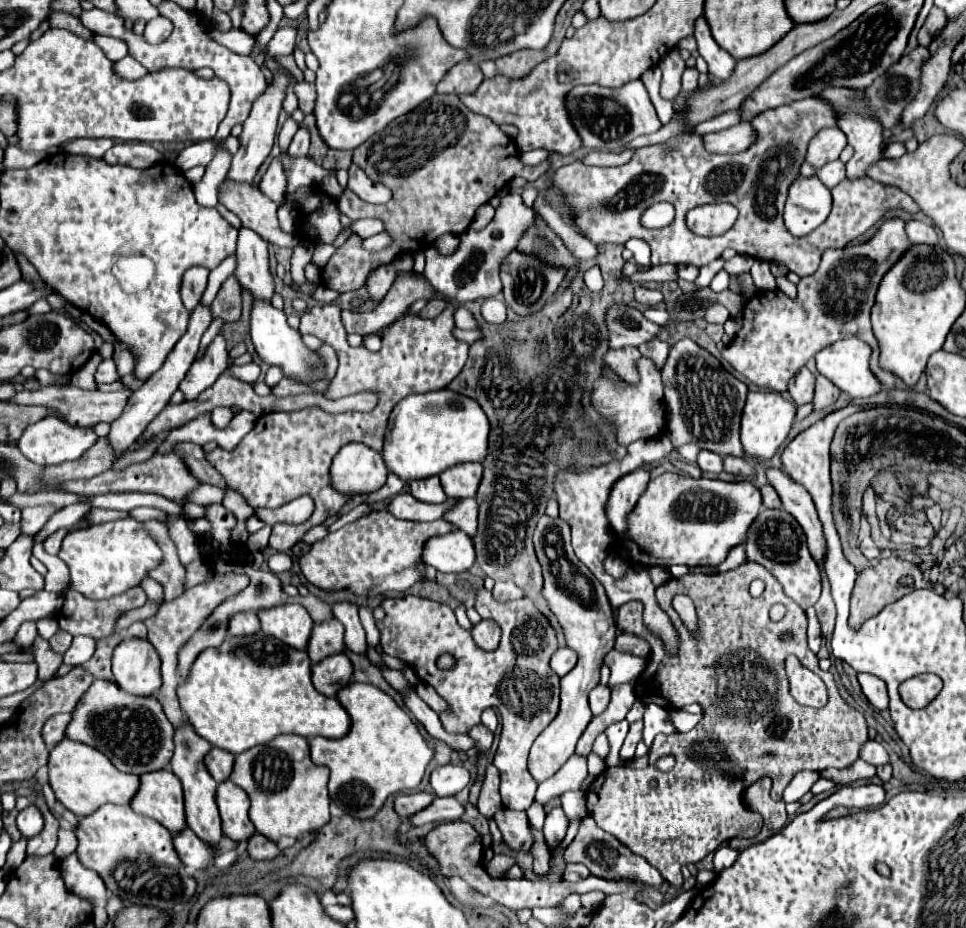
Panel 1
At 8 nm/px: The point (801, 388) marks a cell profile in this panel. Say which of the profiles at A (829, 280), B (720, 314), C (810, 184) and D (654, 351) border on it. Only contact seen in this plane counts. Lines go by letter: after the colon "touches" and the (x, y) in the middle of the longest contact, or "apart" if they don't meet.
A: touches (792, 377)
B: apart
C: apart
D: apart

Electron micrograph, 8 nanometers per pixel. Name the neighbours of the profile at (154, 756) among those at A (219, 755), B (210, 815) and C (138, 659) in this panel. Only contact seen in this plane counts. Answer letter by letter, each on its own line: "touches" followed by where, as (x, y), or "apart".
A: apart
B: touches (173, 748)
C: touches (130, 692)

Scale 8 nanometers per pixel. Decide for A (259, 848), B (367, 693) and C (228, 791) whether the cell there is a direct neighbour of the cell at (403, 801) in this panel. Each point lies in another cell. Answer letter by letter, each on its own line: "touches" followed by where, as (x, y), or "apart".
A: apart
B: touches (406, 792)
C: apart

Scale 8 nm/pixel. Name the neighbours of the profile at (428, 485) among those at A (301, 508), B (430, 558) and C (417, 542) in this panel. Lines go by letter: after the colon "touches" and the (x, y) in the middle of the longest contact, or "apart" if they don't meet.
A: apart
B: apart
C: apart

